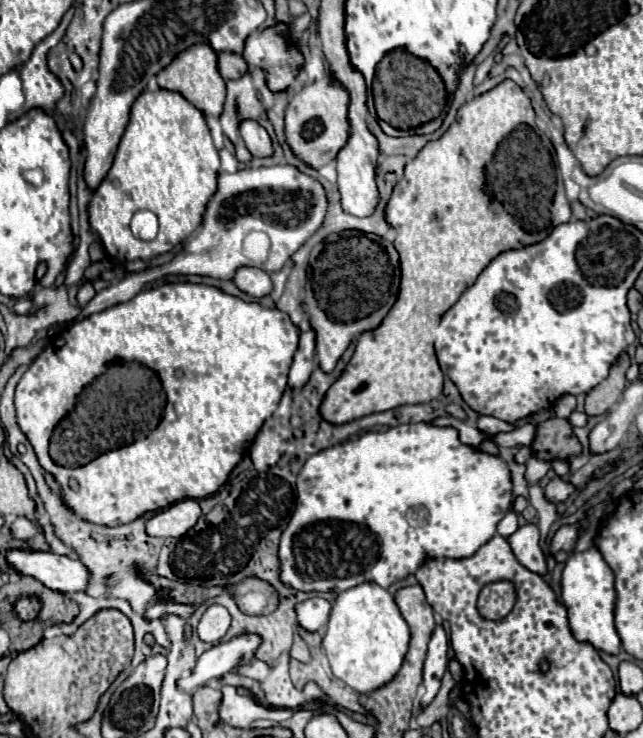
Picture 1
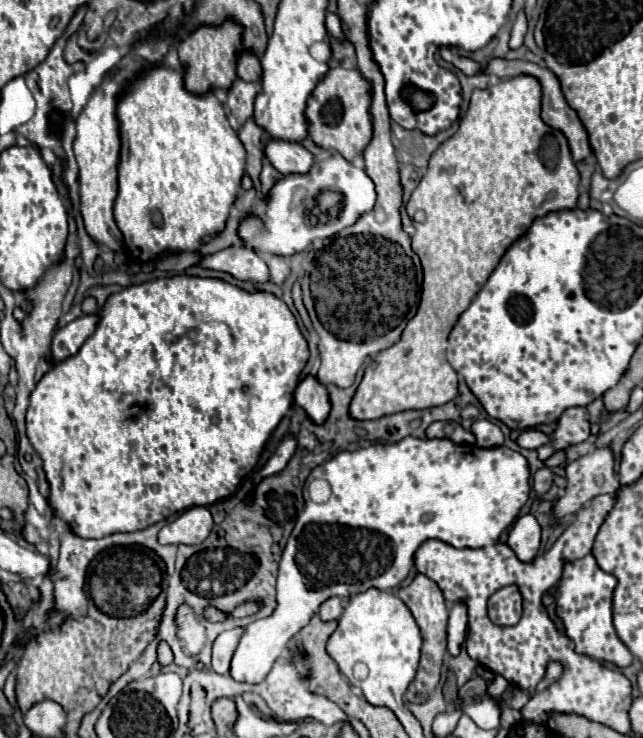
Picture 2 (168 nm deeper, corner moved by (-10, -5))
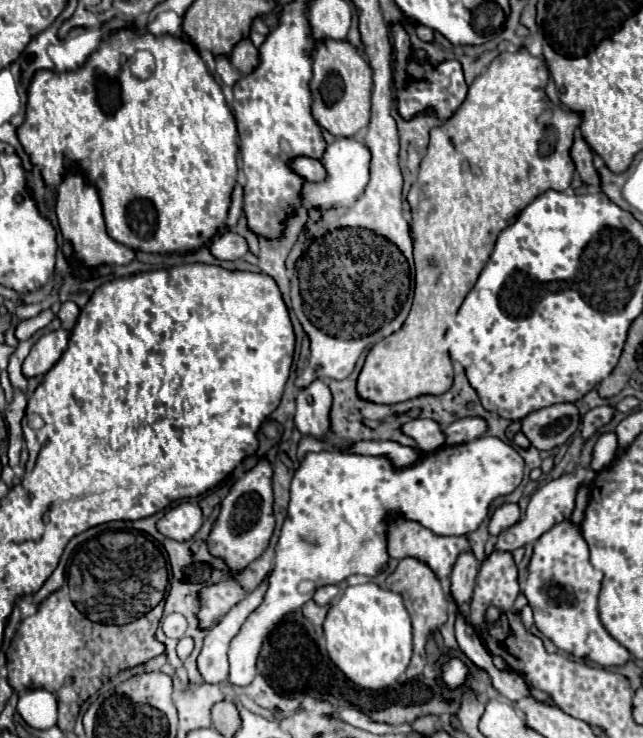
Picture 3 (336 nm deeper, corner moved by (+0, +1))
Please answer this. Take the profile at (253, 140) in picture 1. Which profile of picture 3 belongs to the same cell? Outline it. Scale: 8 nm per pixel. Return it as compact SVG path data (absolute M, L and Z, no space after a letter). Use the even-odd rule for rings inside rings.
M304 155L294 157L290 161L290 169L306 181L322 181L322 177L326 177L326 171L322 169L322 163L318 159L304 157Z

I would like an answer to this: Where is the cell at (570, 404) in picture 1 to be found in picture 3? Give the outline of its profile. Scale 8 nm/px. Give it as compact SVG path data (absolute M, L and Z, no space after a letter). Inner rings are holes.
M560 403L530 413L522 419L522 433L536 449L554 449L564 445L578 429L580 413L574 403Z

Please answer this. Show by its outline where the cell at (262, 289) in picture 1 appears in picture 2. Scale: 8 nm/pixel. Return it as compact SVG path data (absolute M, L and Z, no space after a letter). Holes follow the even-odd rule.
M232 245L214 255L206 255L200 267L226 271L240 281L268 281L268 267L262 257L244 245Z

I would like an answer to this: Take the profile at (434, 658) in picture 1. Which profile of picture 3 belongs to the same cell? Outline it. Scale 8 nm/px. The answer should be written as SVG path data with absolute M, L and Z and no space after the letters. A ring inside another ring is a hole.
M462 553L450 575L450 597L456 607L462 607L466 601L470 601L476 573L478 573L476 557L472 553Z

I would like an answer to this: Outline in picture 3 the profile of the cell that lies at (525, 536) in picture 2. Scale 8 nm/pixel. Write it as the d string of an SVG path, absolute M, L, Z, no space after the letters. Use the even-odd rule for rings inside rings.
M514 503L502 505L500 509L494 511L494 515L492 515L492 519L490 519L490 527L488 527L488 529L490 529L490 535L498 537L504 529L516 525L520 519L522 519L522 517L520 517L518 505L514 505Z

